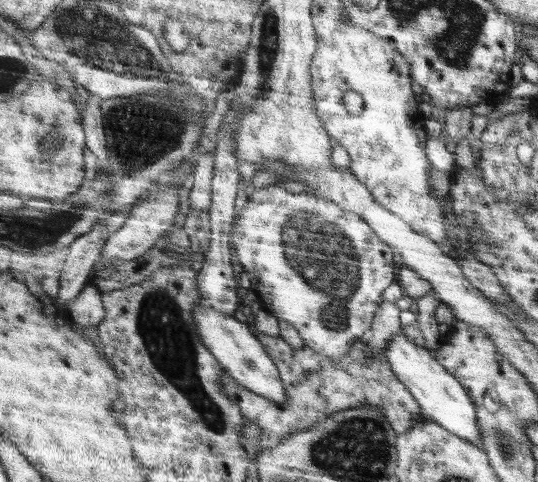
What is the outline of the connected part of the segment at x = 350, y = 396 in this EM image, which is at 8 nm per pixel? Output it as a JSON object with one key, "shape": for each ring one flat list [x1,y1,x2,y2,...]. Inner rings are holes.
{"shape":[[257,332,255,337,278,366,279,376,282,377,284,388,287,389,288,402,283,406,277,406,267,398,242,388,229,373,223,374,223,378,228,397,242,408,245,420,257,423,261,427,259,446,273,448,293,432,307,430,336,412,356,409,361,405,371,405,379,409,381,416,389,421,391,427,399,434,411,431,415,420,417,422,425,420,421,406,415,401,410,390,398,380,386,356,366,358,363,339,356,341,351,352,343,359,333,359,314,352,306,345,301,349,291,348,281,337,268,336,261,332]]}

